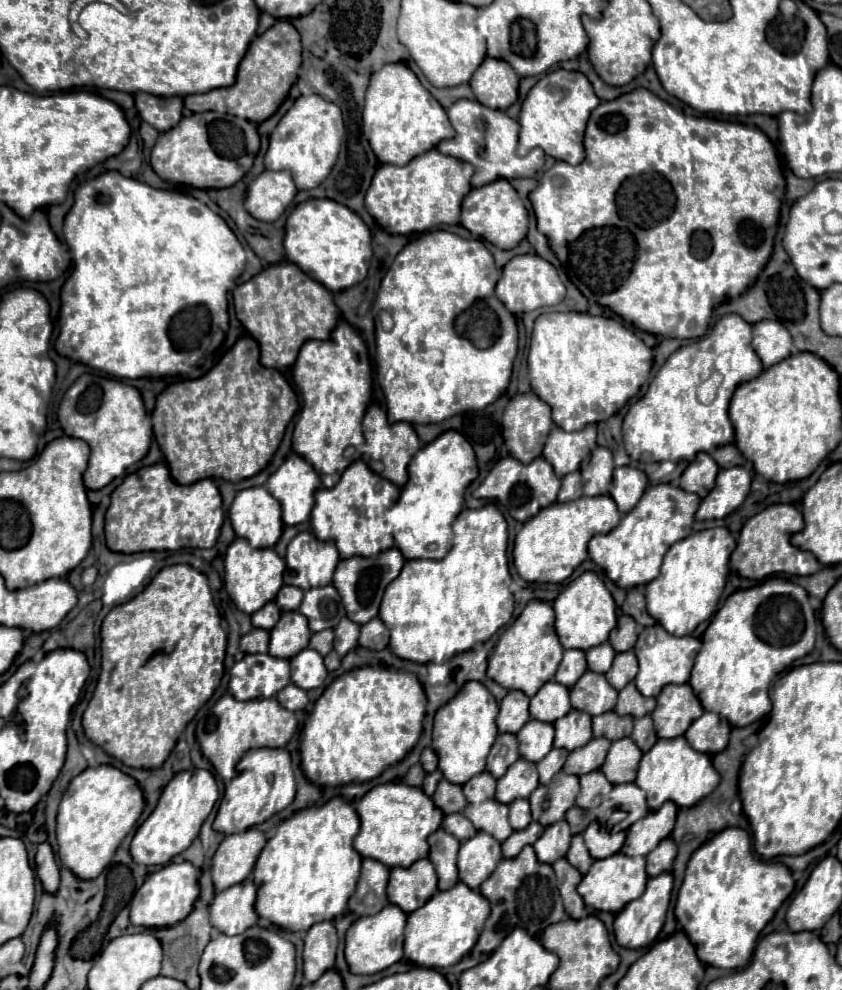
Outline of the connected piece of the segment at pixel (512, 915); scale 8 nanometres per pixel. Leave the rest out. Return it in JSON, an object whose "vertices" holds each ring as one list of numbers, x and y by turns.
{"vertices":[[525,846,521,854,511,860,503,858,501,864,495,868,495,872,481,884,481,894,491,904,491,916,485,922,485,928,475,946,475,950,483,954,491,954,501,944,501,940,509,936,513,928,525,928,531,936,539,938,549,924,567,918,551,866,545,868,545,876,543,876,541,864,537,862,537,856,531,846]]}

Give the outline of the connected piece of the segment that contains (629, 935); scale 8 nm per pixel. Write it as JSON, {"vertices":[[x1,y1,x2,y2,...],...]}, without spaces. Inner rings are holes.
{"vertices":[[669,872,649,878,647,880,647,888,643,892,641,898,629,902,617,916,615,916,615,940,619,946,623,948,645,948,649,944,653,944,663,928,665,922,665,914,669,908,669,900,671,900,671,890,673,890,673,876]]}

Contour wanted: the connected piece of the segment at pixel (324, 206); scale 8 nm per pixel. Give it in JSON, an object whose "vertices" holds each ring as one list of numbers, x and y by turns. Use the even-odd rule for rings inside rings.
{"vertices":[[305,200,295,206,285,224,286,259,331,292,351,288,365,280,373,256,371,232,347,206,335,200]]}

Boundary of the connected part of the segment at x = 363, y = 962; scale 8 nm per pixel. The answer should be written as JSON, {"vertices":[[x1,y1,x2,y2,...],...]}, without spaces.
{"vertices":[[395,904,385,906,381,912,373,916,361,916,351,924,347,930,347,944,345,944,345,960,349,964,351,974,377,974,391,964,403,958,403,930,405,930,407,914,397,908]]}

